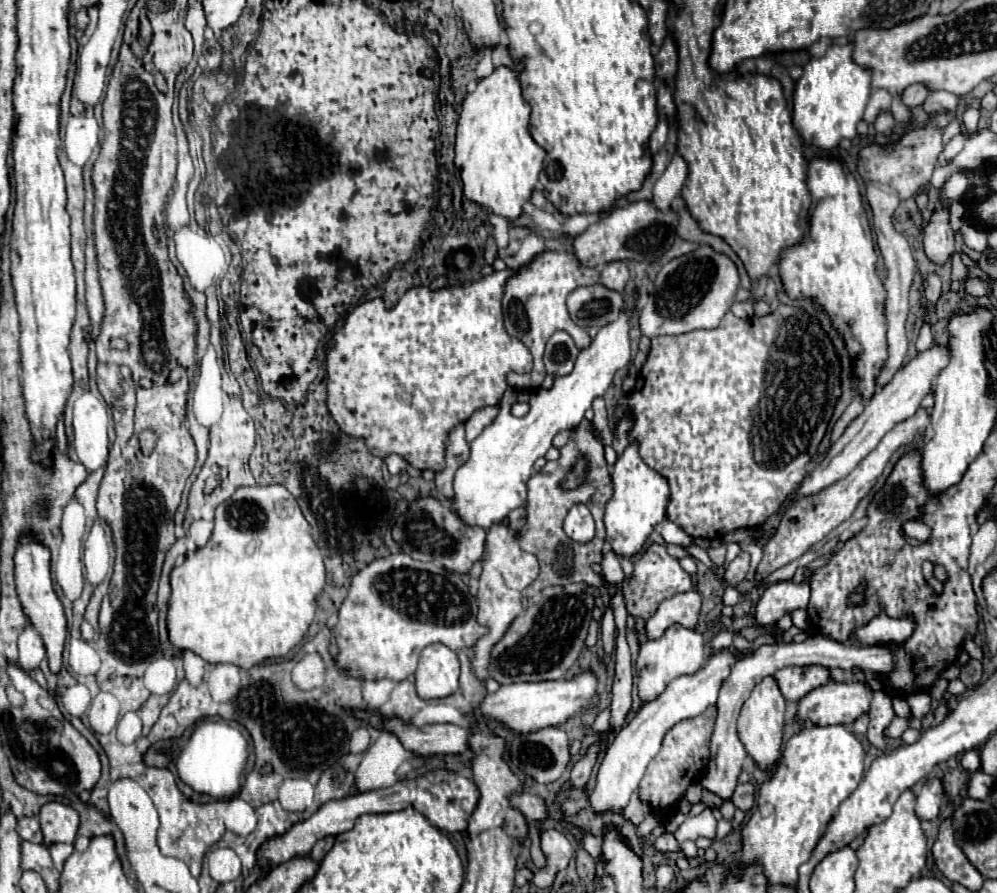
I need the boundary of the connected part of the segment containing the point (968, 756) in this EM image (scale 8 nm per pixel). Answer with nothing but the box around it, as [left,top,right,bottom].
[961,750,981,772]

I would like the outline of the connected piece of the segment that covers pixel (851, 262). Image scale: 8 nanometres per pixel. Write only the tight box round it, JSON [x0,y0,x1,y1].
[779,158,887,400]

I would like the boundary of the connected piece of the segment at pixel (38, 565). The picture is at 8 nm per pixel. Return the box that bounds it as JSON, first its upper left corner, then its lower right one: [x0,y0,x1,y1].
[15,536,67,674]

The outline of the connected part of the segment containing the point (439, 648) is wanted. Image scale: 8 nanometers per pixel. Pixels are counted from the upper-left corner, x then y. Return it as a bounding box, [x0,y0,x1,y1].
[415,644,459,700]

